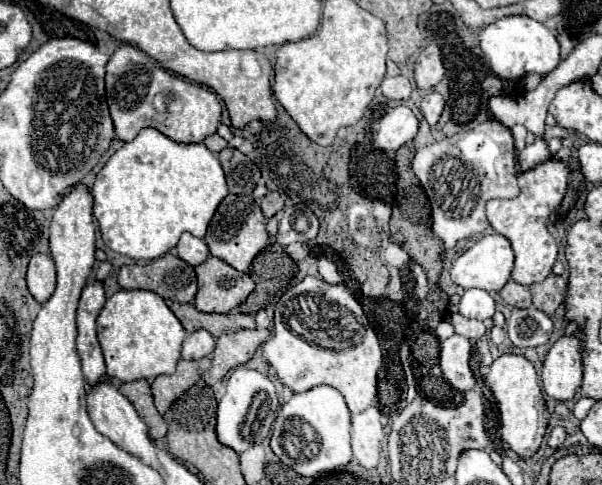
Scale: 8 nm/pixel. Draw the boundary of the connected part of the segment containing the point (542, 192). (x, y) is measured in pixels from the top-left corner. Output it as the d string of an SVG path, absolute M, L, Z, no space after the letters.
M549 158L535 168L519 174L517 182L521 194L513 200L489 200L487 202L487 218L495 232L509 238L515 252L515 268L511 278L523 286L531 286L535 282L543 282L557 260L557 242L547 230L549 214L561 204L567 192L567 166L561 160Z

